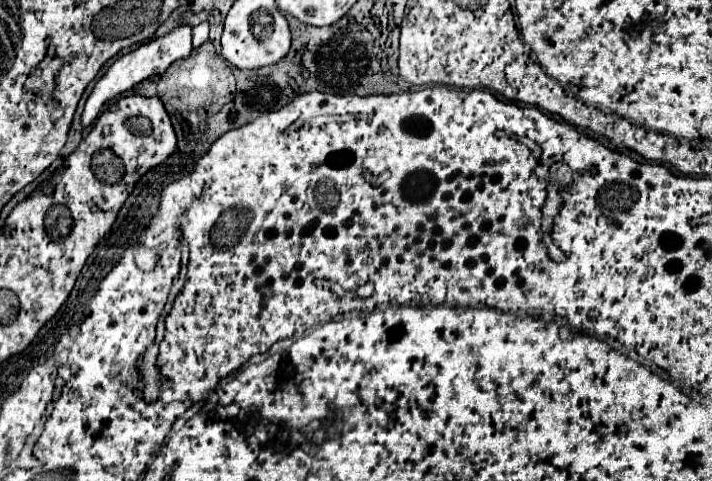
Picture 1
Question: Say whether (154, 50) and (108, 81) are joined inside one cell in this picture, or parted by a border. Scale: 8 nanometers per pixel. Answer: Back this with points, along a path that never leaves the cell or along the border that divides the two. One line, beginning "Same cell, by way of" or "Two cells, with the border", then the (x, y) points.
Same cell, by way of (131, 66)

